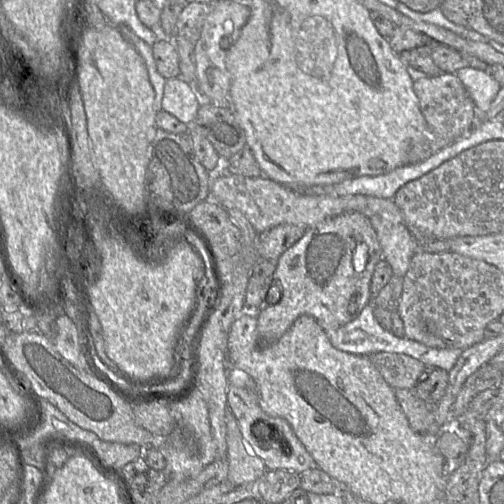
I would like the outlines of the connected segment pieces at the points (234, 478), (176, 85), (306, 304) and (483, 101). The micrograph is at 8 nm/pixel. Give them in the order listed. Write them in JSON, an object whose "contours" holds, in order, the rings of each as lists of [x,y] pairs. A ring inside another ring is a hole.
{"contours":[[[[228,409],[226,423],[227,453],[229,464],[227,481],[235,487],[259,480],[267,468],[261,458],[246,447],[236,419]]],[[[178,77],[166,80],[162,110],[174,115],[181,122],[191,125],[201,104],[201,97],[187,82]]],[[[360,212],[343,213],[331,219],[328,219],[326,221],[323,221],[317,224],[316,226],[307,228],[307,231],[303,235],[303,237],[298,242],[296,242],[293,246],[287,249],[276,260],[276,268],[273,274],[273,279],[278,282],[278,285],[280,286],[282,291],[282,296],[279,302],[274,305],[267,305],[264,300],[264,306],[261,309],[259,309],[258,311],[249,311],[249,312],[255,312],[256,314],[257,343],[260,346],[269,346],[270,344],[276,342],[292,326],[295,320],[302,315],[312,316],[326,333],[332,332],[338,329],[339,327],[349,323],[350,321],[354,320],[356,317],[359,316],[363,308],[368,303],[371,302],[371,291],[370,291],[371,279],[372,279],[373,272],[375,270],[375,266],[380,260],[382,260],[382,249],[378,240],[377,233],[375,229],[373,228],[370,219],[363,213],[360,213]]],[[[470,66],[459,69],[455,74],[474,101],[477,112],[487,111],[501,85],[485,71]]]]}

